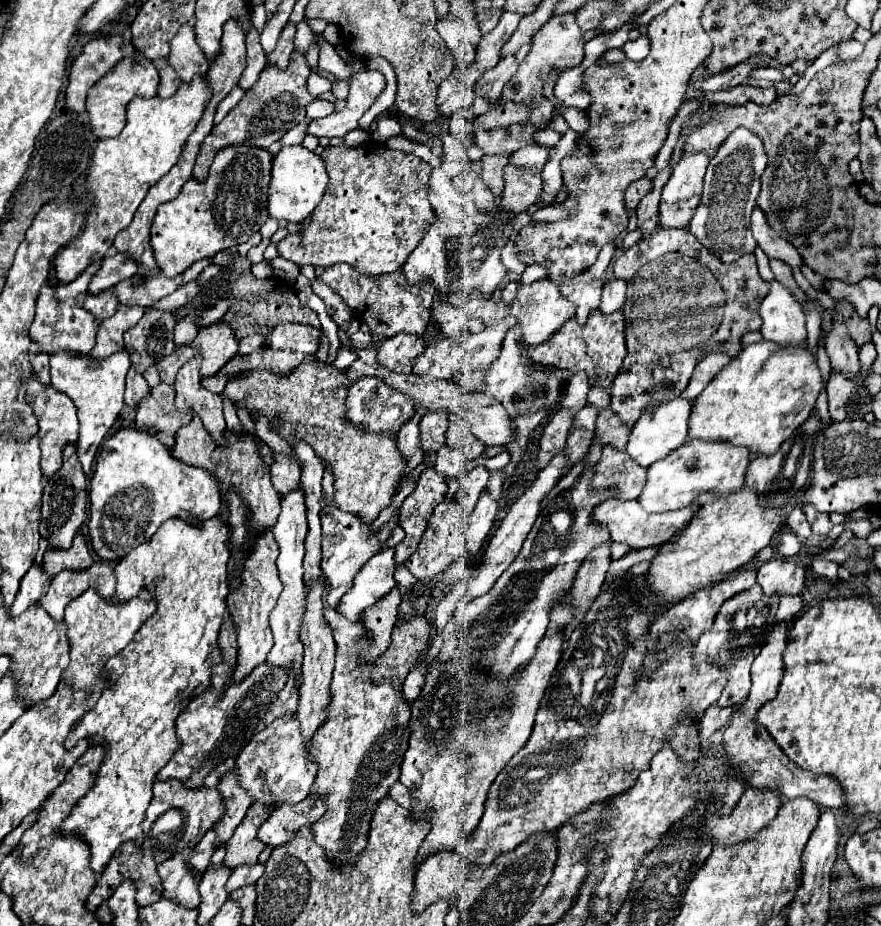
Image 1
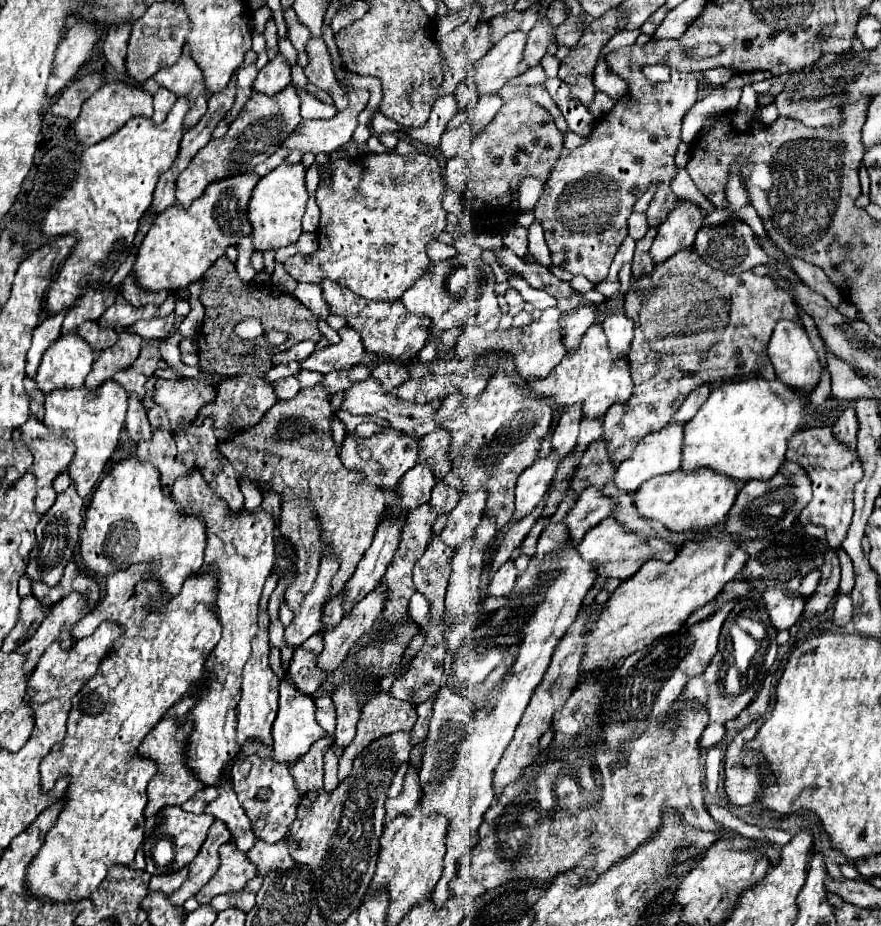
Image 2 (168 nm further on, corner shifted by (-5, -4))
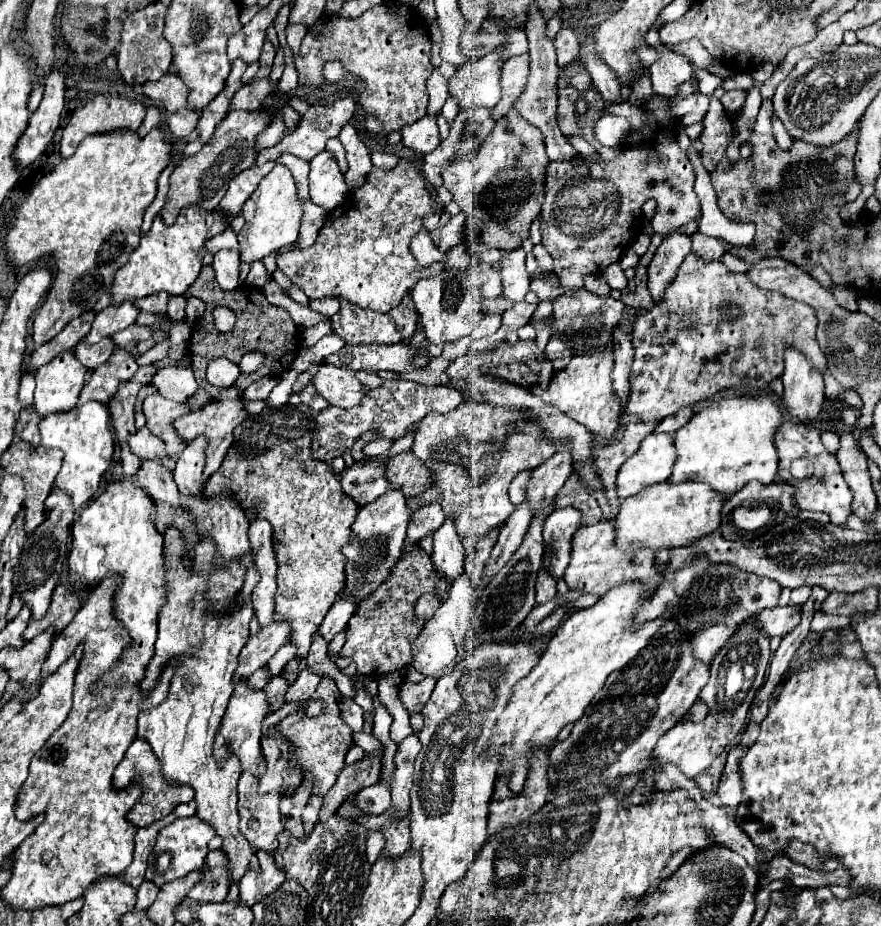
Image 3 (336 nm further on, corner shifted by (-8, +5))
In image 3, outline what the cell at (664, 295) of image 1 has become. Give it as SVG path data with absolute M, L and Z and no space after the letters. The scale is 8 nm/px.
M690 252L684 262L678 268L678 276L670 282L660 302L654 302L650 310L638 310L636 320L632 324L632 336L634 336L634 364L630 372L630 400L624 408L624 426L622 438L618 440L606 440L602 436L594 436L594 452L598 472L602 474L602 488L606 490L606 496L612 506L612 516L618 514L620 502L616 500L616 472L618 468L638 450L642 438L646 438L658 422L674 414L674 410L680 410L680 406L694 404L706 398L712 398L718 390L730 388L730 386L746 386L746 388L766 388L774 376L780 376L784 370L784 358L782 348L784 346L798 346L814 366L824 372L826 370L826 354L820 350L816 340L816 324L818 318L810 306L804 302L794 302L786 298L784 294L770 292L758 288L748 274L736 274L730 272L720 260L704 262L698 254Z

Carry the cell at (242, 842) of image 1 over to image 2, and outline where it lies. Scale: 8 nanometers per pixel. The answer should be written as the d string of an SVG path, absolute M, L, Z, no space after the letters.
M231 841L219 847L219 869L213 879L195 895L201 905L209 903L215 895L237 893L249 879L255 877L255 865Z

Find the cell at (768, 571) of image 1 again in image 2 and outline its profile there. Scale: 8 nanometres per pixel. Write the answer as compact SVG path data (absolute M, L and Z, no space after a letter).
M777 587L765 589L763 603L769 613L771 625L777 631L785 631L785 629L791 629L793 625L797 625L803 605L805 605L805 601L801 597L789 597L783 589L777 589Z

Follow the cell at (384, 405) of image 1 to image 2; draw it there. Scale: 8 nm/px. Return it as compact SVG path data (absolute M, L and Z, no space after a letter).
M391 427L383 429L379 435L371 437L371 439L359 439L355 433L345 437L345 443L341 447L341 459L343 465L351 471L363 471L365 479L369 483L375 483L375 487L383 487L383 491L393 491L399 483L399 479L411 469L415 467L415 459L417 459L417 445L419 439L415 437L407 437L401 431L393 431Z

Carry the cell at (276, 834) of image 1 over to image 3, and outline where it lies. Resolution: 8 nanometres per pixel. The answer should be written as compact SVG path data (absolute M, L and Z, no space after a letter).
M258 850L258 870L250 864L246 874L240 880L240 900L248 906L252 906L254 902L260 902L266 894L274 892L284 880L286 880L286 872L276 866L274 862L274 852L266 852L266 850Z

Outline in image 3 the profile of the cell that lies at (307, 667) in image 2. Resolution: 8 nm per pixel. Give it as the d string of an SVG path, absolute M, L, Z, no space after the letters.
M274 676L274 678L266 684L264 690L266 690L268 696L270 696L270 706L272 706L272 710L278 710L278 708L282 706L282 698L286 696L288 688L290 688L290 684L288 684L288 680L286 680L284 676Z

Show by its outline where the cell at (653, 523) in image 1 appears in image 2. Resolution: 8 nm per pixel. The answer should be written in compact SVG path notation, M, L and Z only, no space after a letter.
M611 517L603 519L599 525L595 525L591 531L587 531L583 541L577 545L577 551L587 563L591 563L591 567L595 567L599 577L611 577L611 579L619 579L619 581L625 581L631 575L635 575L641 569L641 565L651 559L669 563L677 555L677 549L671 547L669 543L663 543L659 539L643 539L635 533L627 533L625 527L615 523L615 519L611 519Z

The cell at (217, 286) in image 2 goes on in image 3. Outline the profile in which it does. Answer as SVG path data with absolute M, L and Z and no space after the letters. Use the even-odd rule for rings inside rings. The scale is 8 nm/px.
M212 264L210 266L204 266L200 276L196 278L196 282L190 286L188 294L200 298L204 304L206 304L206 312L204 316L194 324L194 332L192 332L192 338L190 338L190 356L192 356L192 370L194 370L194 376L198 380L200 386L204 386L212 398L236 398L240 396L256 378L260 376L266 376L266 374L282 374L290 368L290 364L294 360L282 360L284 356L296 356L296 346L300 346L300 334L302 330L294 324L290 312L286 308L280 308L280 306L274 306L266 300L264 292L258 290L258 288L236 288L236 290L222 290L216 282L216 276L214 276L214 268ZM218 306L226 306L230 308L234 314L236 314L236 324L230 332L218 332L214 328L214 316L212 316L212 310L218 308ZM248 350L264 350L266 352L266 364L262 370L258 370L256 374L240 374L240 378L228 386L228 388L212 388L212 384L206 380L206 366L210 364L210 360L216 360L216 358L228 358L230 362L238 364L242 354L248 352Z

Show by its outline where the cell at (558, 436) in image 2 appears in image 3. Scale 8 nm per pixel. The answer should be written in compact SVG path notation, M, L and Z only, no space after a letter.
M562 440L558 450L538 468L534 468L532 478L526 488L526 498L534 502L534 510L542 506L542 502L552 502L566 478L572 474L572 456L570 456L570 440Z

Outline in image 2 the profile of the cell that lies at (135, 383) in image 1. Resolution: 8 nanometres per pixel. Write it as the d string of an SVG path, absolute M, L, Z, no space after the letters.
M137 395L129 397L129 409L127 409L127 419L125 419L125 429L127 429L129 437L133 439L133 443L151 439L151 427L149 427L147 415L145 415L145 407L137 399Z

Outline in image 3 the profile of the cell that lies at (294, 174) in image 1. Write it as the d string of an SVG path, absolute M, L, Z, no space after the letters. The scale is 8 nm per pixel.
M276 164L268 172L268 176L262 178L258 188L242 206L242 216L246 220L246 226L238 236L242 262L252 264L256 260L262 260L270 252L276 252L278 248L298 240L298 230L300 230L300 220L302 220L302 202L298 198L294 176L284 164Z

